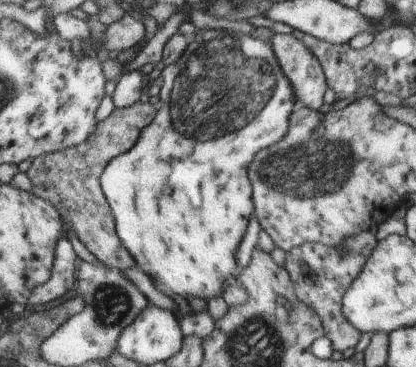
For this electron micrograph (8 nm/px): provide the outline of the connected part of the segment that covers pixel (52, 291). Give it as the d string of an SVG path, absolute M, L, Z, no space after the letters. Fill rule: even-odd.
M62 237L57 244L53 275L46 284L39 285L35 289L34 296L27 301L26 305L45 305L73 290L76 287L77 257L70 240Z

